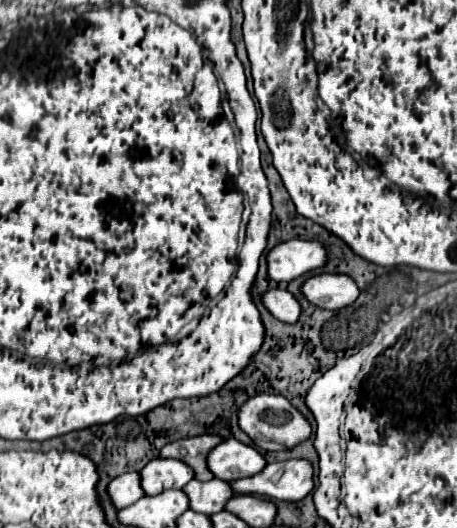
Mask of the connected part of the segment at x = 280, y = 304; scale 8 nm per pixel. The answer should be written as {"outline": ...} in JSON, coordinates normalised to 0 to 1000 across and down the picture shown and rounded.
{"outline":[[[589,547],[571,559],[571,574],[589,585],[589,593],[619,608],[619,612],[650,612],[654,597],[659,597],[659,581],[654,570],[615,547]]]}

